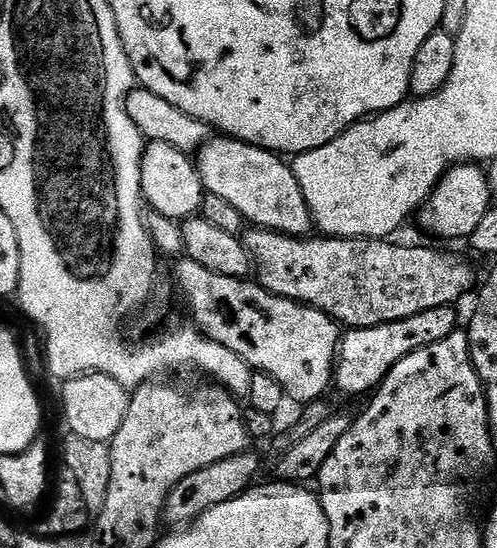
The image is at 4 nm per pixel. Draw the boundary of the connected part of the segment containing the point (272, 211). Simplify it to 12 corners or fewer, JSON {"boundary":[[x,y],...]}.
{"boundary":[[211,137],[196,152],[206,192],[246,224],[314,230],[282,156]]}

